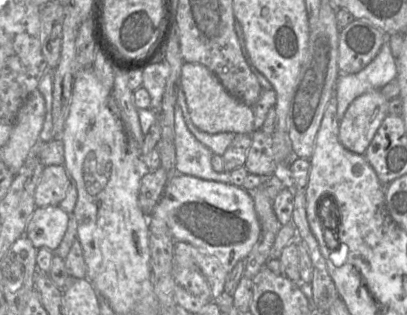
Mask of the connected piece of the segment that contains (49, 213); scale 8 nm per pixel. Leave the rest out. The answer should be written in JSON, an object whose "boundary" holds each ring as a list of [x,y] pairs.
{"boundary":[[[59,206],[35,207],[27,220],[24,236],[36,249],[54,251],[66,232],[69,216]]]}

